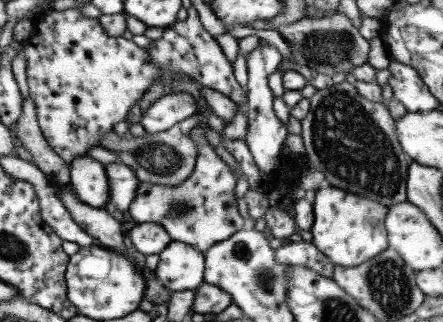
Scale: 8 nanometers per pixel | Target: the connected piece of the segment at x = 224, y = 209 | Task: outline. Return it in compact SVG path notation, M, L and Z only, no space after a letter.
M199 121L188 132L191 141L195 143L197 154L193 170L184 181L174 187L139 182L127 210L134 225L145 223L159 225L167 232L170 241L179 241L201 253L214 244L228 239L246 225L236 207L234 195L236 177L207 142L205 133L209 130L207 123Z

